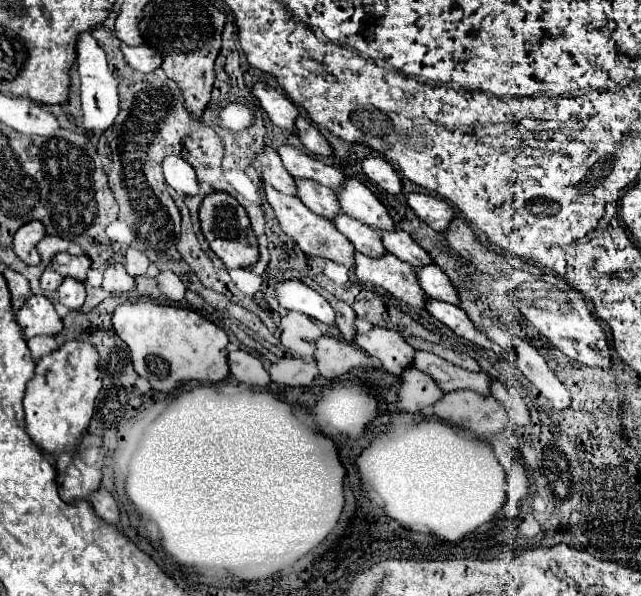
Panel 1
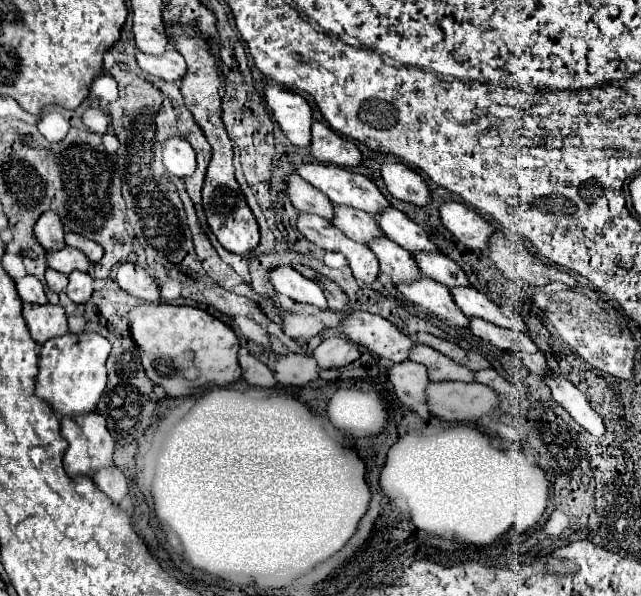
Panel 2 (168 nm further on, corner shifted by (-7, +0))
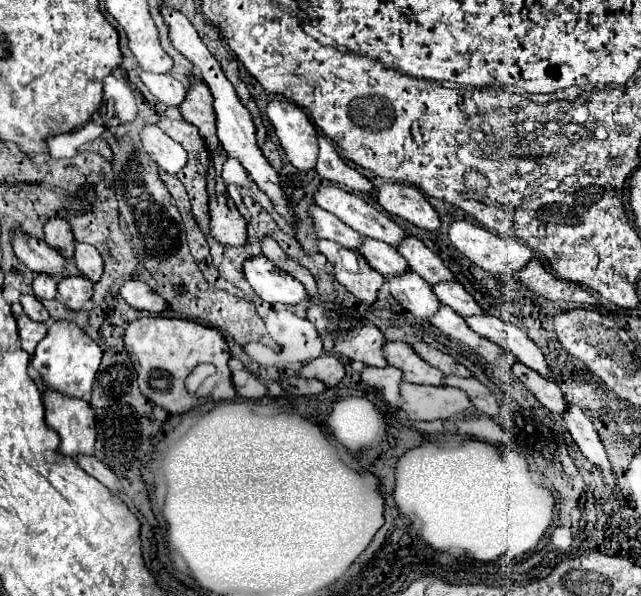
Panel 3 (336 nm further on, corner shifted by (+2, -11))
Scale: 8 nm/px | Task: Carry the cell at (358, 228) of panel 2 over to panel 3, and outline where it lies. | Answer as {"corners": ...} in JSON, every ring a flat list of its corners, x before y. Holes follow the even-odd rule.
{"corners":[[363,236,363,244,357,248,357,252,369,262,371,268,381,272,383,276,393,276,393,274,409,270,401,254,391,244,385,244,381,240]]}

